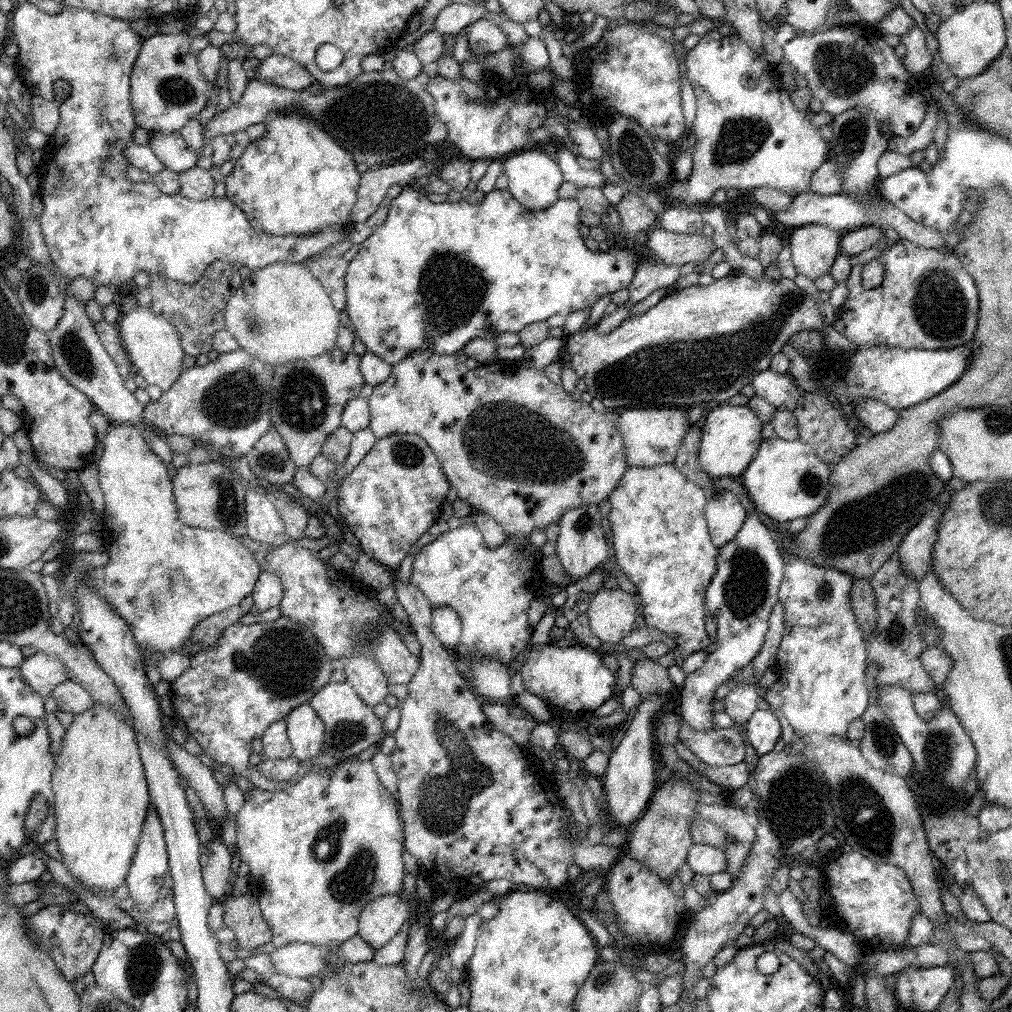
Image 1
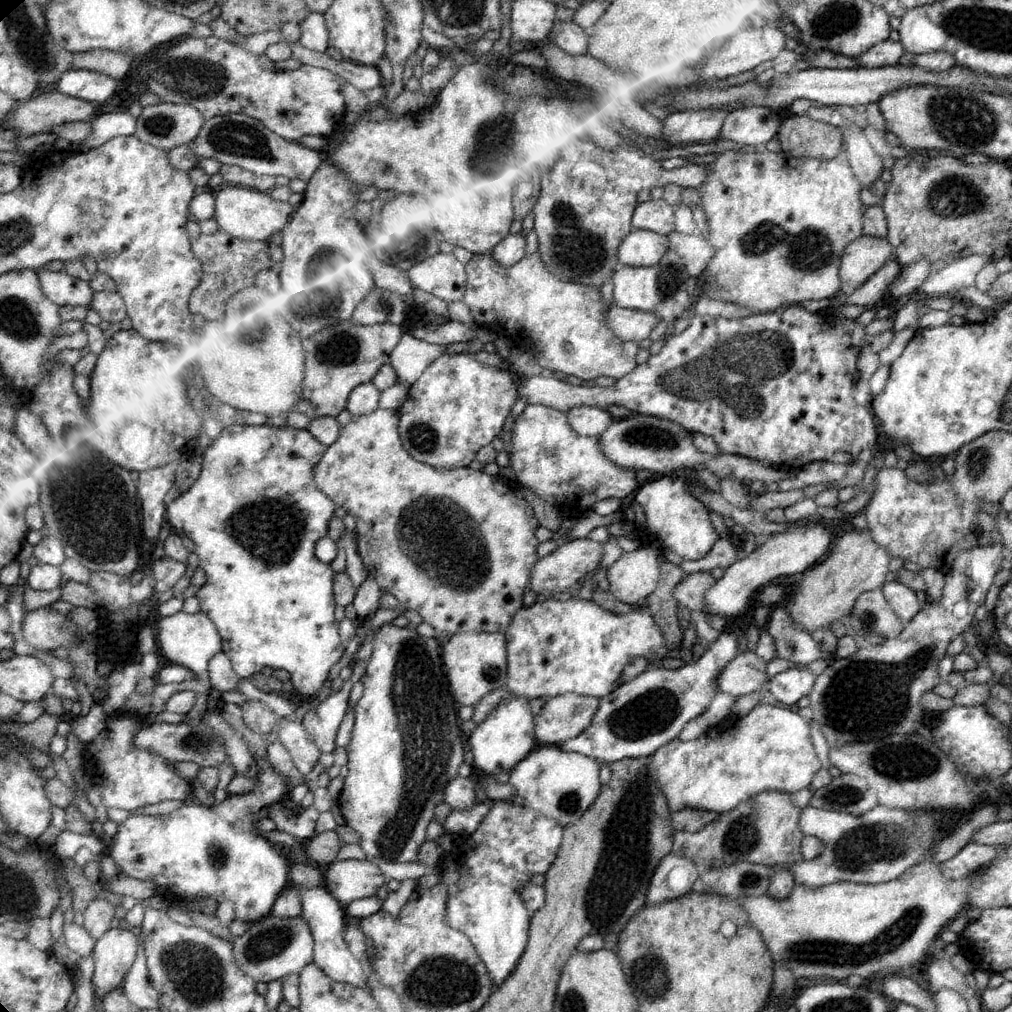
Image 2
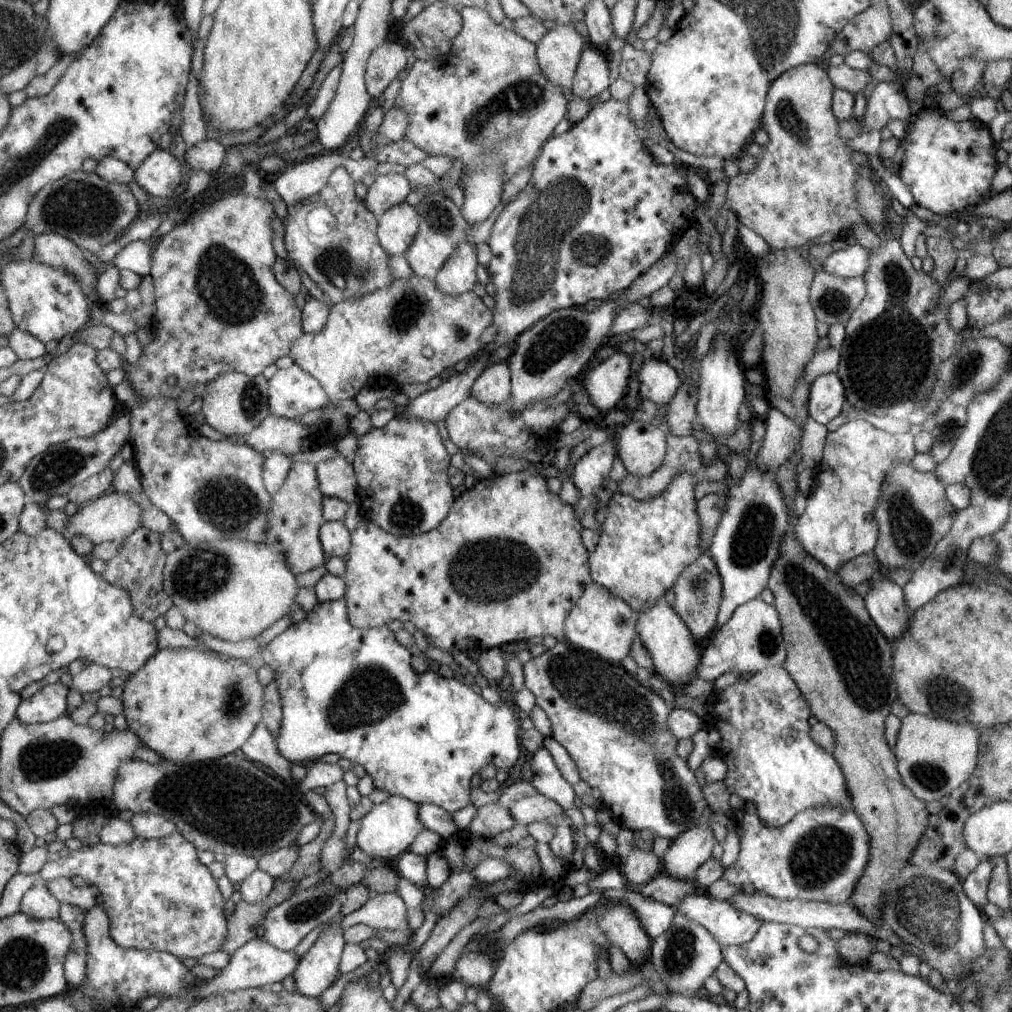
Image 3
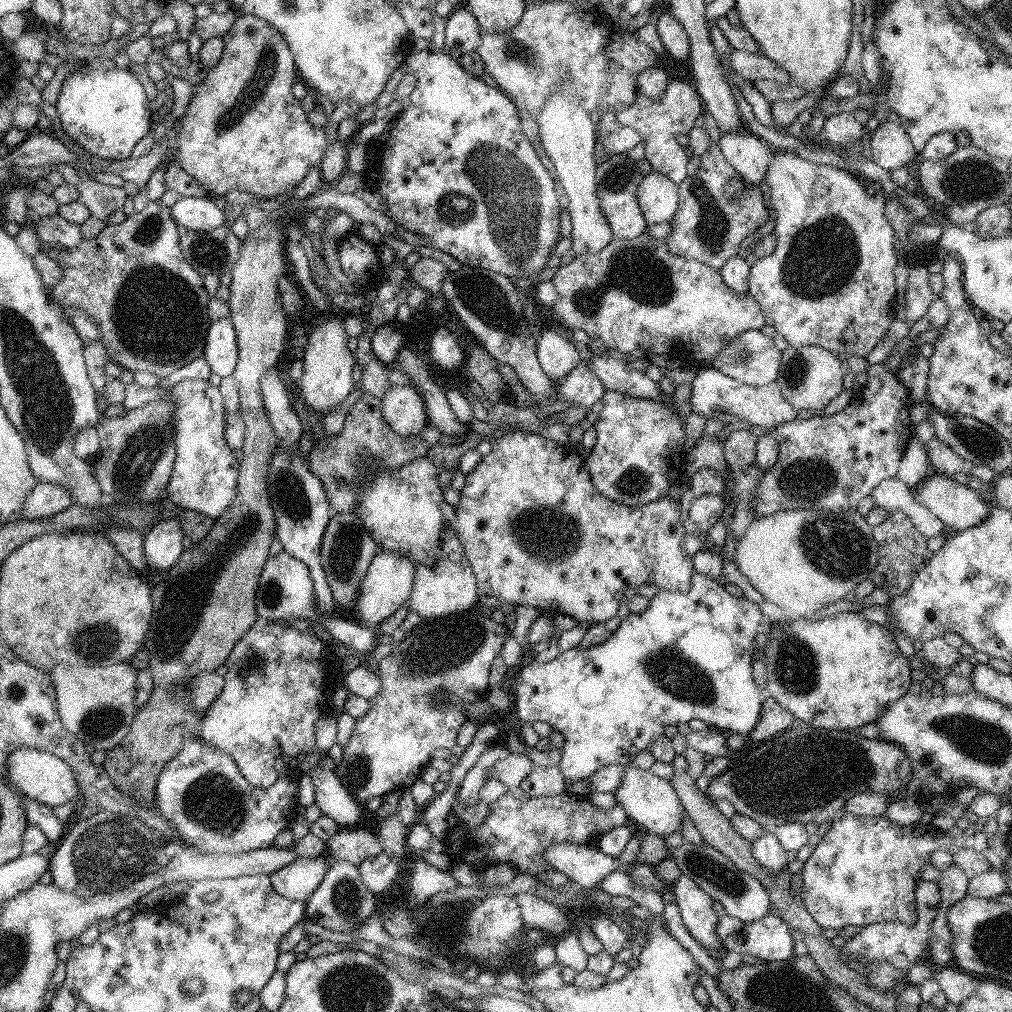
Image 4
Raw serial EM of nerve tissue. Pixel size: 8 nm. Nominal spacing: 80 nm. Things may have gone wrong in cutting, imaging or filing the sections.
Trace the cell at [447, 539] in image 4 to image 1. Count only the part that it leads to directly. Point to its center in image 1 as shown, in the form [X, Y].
[653, 436]

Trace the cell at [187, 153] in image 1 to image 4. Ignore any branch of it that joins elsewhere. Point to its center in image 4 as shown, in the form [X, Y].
[992, 685]

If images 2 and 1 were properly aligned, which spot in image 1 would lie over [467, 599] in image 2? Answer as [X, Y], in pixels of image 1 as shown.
[580, 449]

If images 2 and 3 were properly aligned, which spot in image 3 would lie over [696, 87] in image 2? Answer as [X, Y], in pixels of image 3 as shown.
[320, 77]

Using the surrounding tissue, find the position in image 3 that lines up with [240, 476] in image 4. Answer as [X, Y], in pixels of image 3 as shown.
[801, 523]

